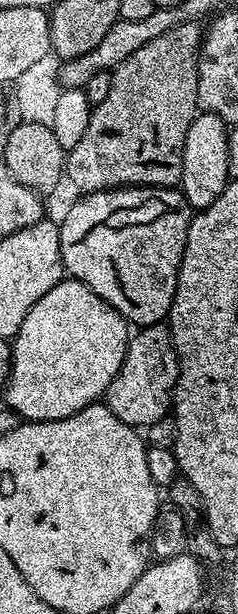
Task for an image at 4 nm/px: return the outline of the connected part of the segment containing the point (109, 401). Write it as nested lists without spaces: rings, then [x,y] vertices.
[[[167,325],[145,326],[129,337],[122,368],[118,376],[114,376],[103,401],[110,408],[110,412],[118,416],[118,420],[133,428],[146,428],[154,424],[154,420],[169,417],[174,406],[179,375],[180,362],[176,358],[176,349]]]

